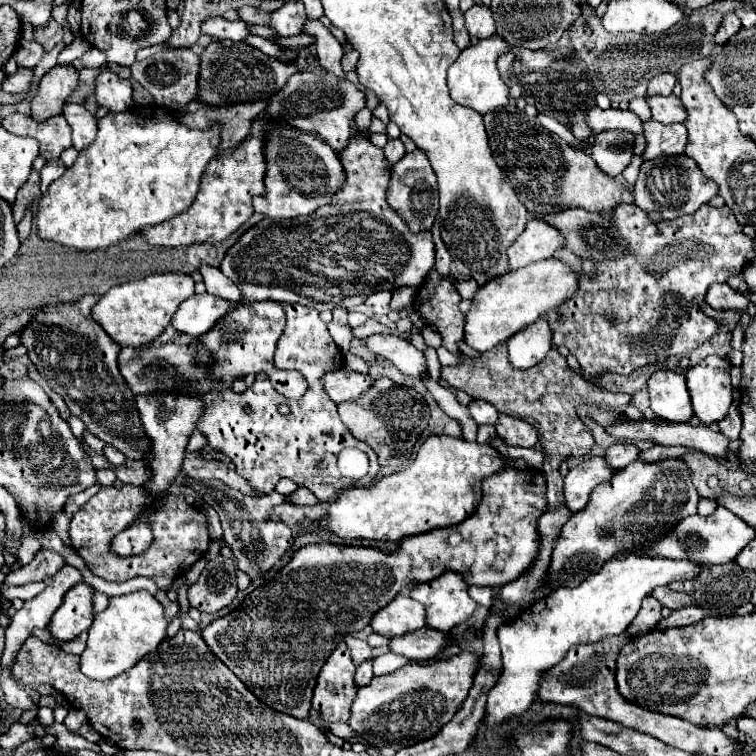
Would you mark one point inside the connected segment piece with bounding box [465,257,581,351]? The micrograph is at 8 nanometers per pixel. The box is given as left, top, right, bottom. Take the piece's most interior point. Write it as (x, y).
(508, 303)

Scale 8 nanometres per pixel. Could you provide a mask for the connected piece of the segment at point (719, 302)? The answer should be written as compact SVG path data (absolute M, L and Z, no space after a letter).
M719 283L707 291L707 303L719 311L745 311L749 297L733 291L727 283Z

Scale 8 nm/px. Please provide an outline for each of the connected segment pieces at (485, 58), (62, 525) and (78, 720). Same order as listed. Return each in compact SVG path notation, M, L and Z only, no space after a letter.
M491 35L487 39L477 41L475 45L469 45L467 49L463 49L461 55L457 57L455 65L451 65L447 71L447 85L449 85L451 97L459 105L471 107L471 109L479 111L481 115L485 115L487 111L493 111L497 107L505 107L509 101L509 89L499 77L497 59L499 59L499 55L507 53L507 49L509 49L509 45L499 35Z
M61 509L61 511L55 511L55 515L53 515L53 529L55 529L55 531L57 531L57 535L63 539L63 543L69 547L67 525L69 525L69 515L65 513L65 509Z
M71 708L65 719L64 725L73 733L77 732L80 727L87 724L87 716L84 711Z

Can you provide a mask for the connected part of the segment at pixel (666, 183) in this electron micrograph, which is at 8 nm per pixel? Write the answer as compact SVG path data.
M661 155L649 161L643 161L641 173L637 177L633 195L635 195L635 205L647 213L657 211L663 219L677 219L689 213L695 213L699 205L709 203L719 193L719 187L715 181L709 181L699 165L689 155Z

